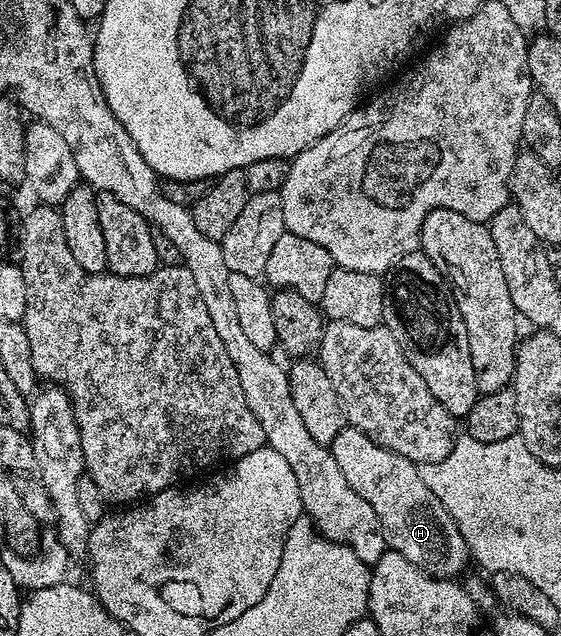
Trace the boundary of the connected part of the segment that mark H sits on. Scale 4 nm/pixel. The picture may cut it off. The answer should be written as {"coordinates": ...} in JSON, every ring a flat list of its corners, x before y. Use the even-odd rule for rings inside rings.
{"coordinates":[[351,426,340,430,340,434,334,439,332,451,336,458,336,466,340,466,340,474,348,478,348,486,352,486,352,490,356,490,356,494,360,494,360,498,364,498,364,502,372,506,387,545,393,551,404,554,408,562,412,562,429,576,439,580,458,578,458,575,465,570,466,563,468,565,471,563,470,551,464,542,464,534,460,534,452,514,448,514,440,498,436,498,436,494,432,494,432,490,424,486,424,478,420,478,418,473,419,465,408,458,401,457,400,454,379,448,376,442,372,442,372,439,366,437,361,430]]}

